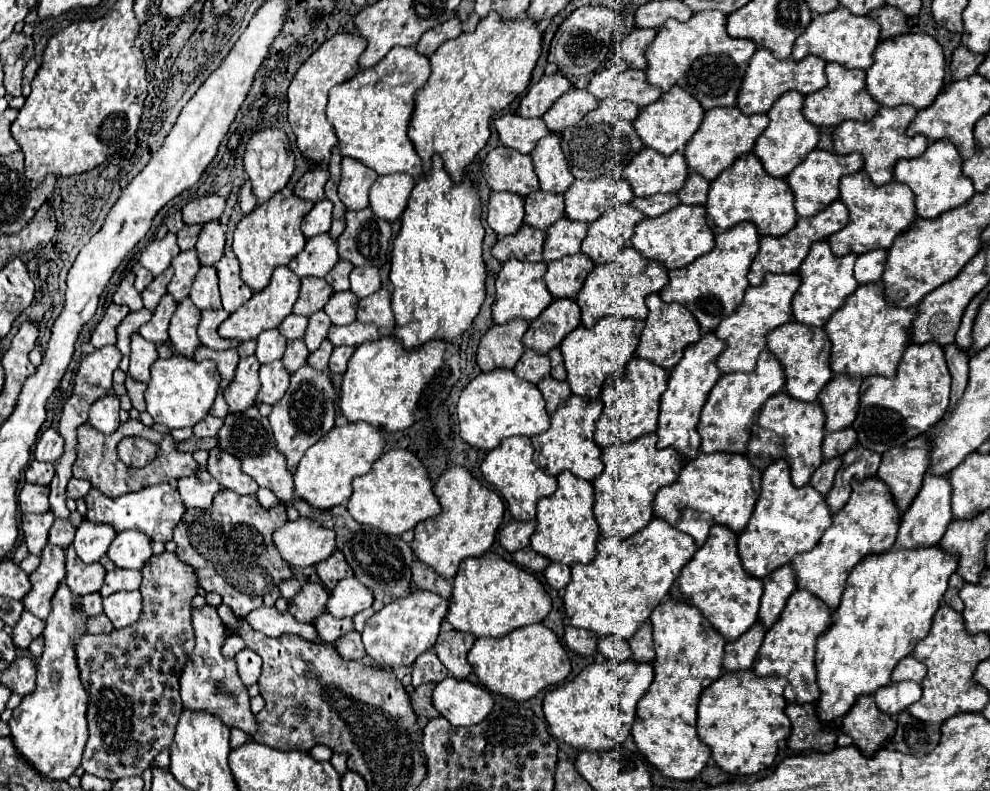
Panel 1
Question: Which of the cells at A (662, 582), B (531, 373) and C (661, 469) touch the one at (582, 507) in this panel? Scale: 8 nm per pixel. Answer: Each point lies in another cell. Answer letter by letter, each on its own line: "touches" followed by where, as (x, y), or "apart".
A: touches (592, 559)
B: apart
C: touches (592, 509)

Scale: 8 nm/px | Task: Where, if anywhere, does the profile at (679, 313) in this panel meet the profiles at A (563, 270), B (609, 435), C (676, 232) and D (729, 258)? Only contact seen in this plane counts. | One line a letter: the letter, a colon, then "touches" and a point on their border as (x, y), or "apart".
A: apart
B: touches (653, 362)
C: apart
D: touches (686, 308)

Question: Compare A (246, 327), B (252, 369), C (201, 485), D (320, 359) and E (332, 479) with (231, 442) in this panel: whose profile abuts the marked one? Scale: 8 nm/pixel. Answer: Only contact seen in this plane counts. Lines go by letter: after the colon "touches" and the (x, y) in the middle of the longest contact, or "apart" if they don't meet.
A: apart
B: touches (242, 410)
C: apart
D: apart
E: touches (293, 486)

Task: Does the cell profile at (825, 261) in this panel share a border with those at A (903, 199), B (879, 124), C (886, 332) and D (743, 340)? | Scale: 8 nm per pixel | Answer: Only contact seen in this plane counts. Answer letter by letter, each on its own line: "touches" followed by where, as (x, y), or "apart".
A: touches (835, 254)
B: apart
C: touches (840, 307)
D: touches (794, 295)

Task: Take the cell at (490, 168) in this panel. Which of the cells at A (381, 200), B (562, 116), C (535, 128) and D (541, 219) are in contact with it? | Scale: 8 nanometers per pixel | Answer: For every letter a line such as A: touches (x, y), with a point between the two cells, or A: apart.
A: apart
B: apart
C: touches (514, 149)
D: touches (530, 193)

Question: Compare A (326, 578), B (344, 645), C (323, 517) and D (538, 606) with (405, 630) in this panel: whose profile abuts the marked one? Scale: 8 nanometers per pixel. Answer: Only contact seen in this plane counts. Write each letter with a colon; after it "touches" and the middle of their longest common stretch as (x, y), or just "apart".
A: apart
B: touches (362, 644)
C: touches (397, 598)
D: touches (448, 609)

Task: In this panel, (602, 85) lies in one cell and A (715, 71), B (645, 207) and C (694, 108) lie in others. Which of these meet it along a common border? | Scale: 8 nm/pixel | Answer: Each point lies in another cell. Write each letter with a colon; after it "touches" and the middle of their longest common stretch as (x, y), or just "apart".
A: touches (650, 83)
B: apart
C: touches (652, 102)

